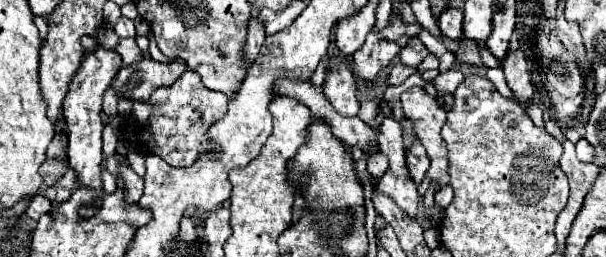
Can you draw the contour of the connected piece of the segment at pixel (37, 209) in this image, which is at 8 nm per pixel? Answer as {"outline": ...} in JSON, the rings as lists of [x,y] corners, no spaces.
{"outline":[[[35,195],[33,197],[33,201],[31,201],[31,205],[29,205],[29,209],[25,211],[31,219],[39,219],[41,215],[45,215],[45,213],[51,213],[53,209],[57,207],[57,203],[53,203],[53,201],[49,201],[45,195]]]}

